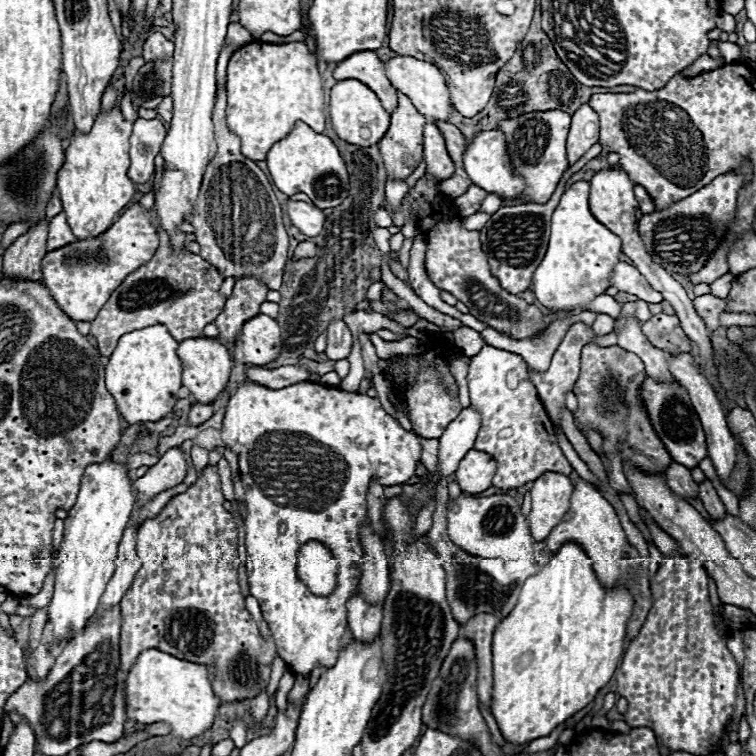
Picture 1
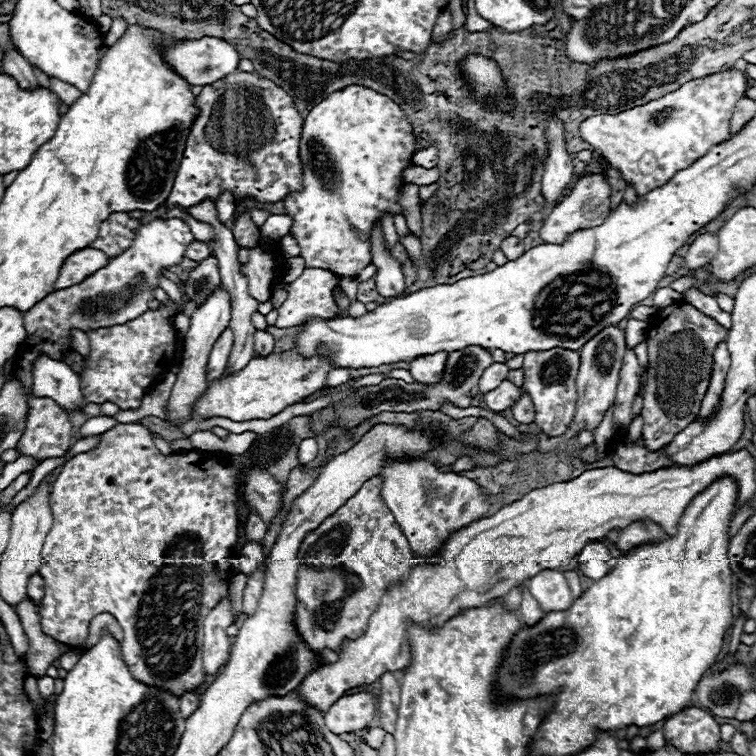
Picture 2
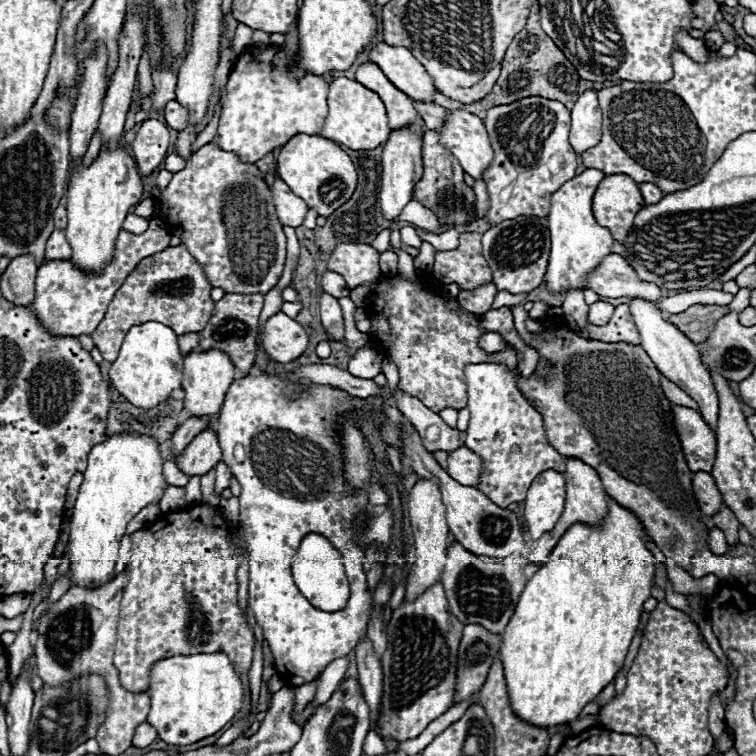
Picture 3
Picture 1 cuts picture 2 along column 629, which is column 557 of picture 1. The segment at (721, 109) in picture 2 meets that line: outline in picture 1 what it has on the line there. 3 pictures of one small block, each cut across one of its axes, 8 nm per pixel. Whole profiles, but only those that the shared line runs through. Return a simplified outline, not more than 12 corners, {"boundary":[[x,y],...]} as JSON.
{"boundary":[[570,114],[502,120],[526,190],[510,204],[550,200],[568,170]]}

